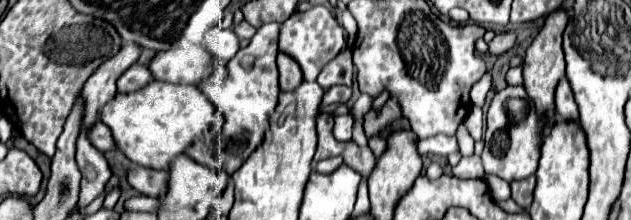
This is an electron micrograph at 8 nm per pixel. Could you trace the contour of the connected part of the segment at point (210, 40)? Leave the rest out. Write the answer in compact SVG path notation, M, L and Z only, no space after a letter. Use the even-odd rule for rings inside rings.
M211 28L205 36L205 46L221 62L231 60L231 56L235 56L235 52L239 52L241 48L237 34L233 30L223 30L223 28Z

